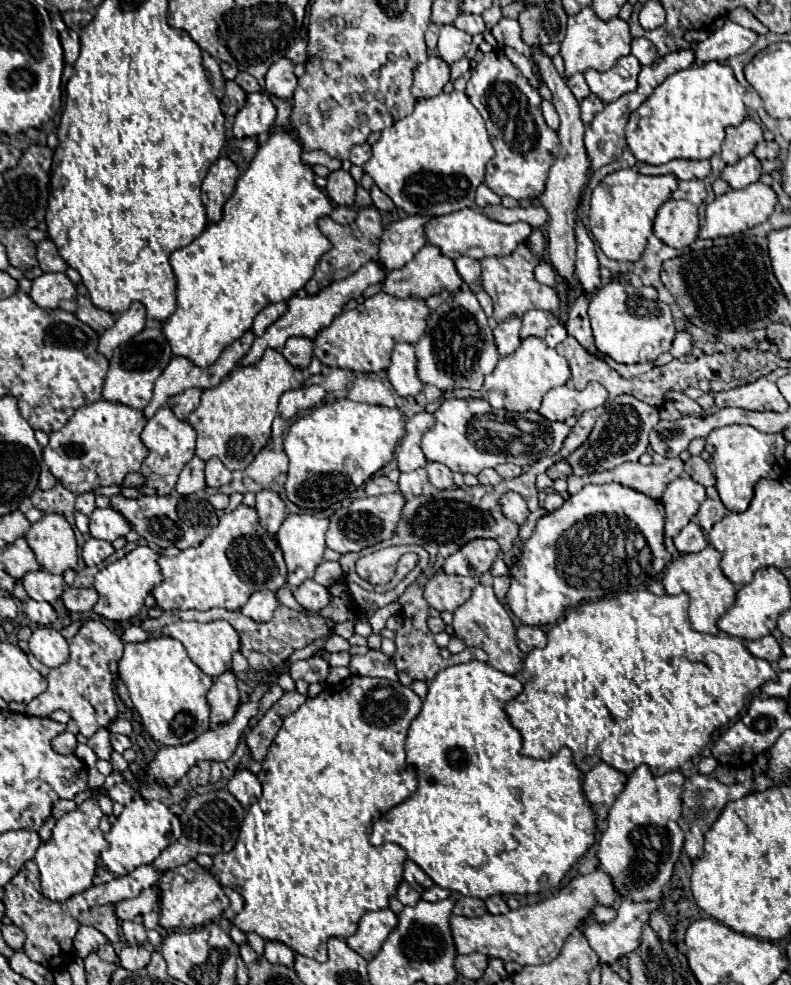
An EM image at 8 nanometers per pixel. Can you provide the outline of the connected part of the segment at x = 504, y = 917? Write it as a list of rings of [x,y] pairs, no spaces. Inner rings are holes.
[[[591,872],[585,876],[575,878],[569,882],[565,888],[559,890],[557,896],[551,896],[535,906],[525,906],[517,910],[509,910],[507,914],[485,914],[479,918],[465,918],[465,916],[451,916],[451,934],[455,940],[455,950],[459,954],[471,954],[471,952],[483,952],[487,956],[501,958],[503,962],[517,962],[521,966],[527,964],[545,964],[551,962],[565,938],[581,924],[587,920],[591,914],[591,904],[615,904],[617,892],[607,880],[605,872]]]

